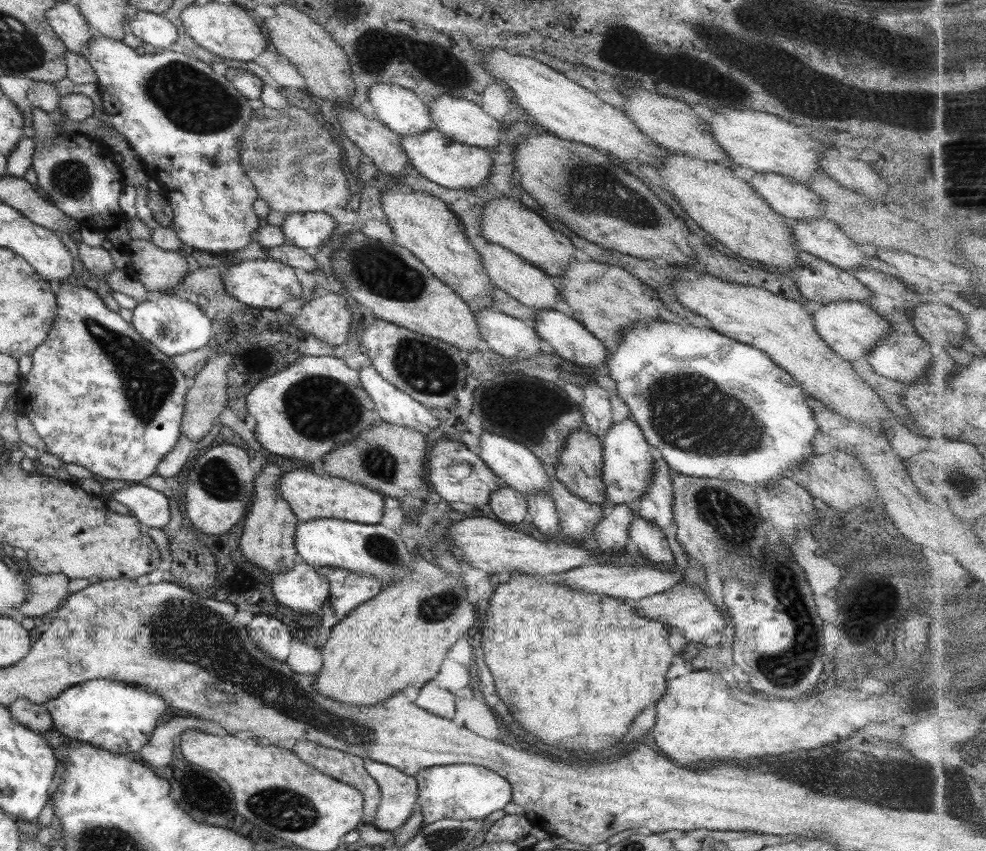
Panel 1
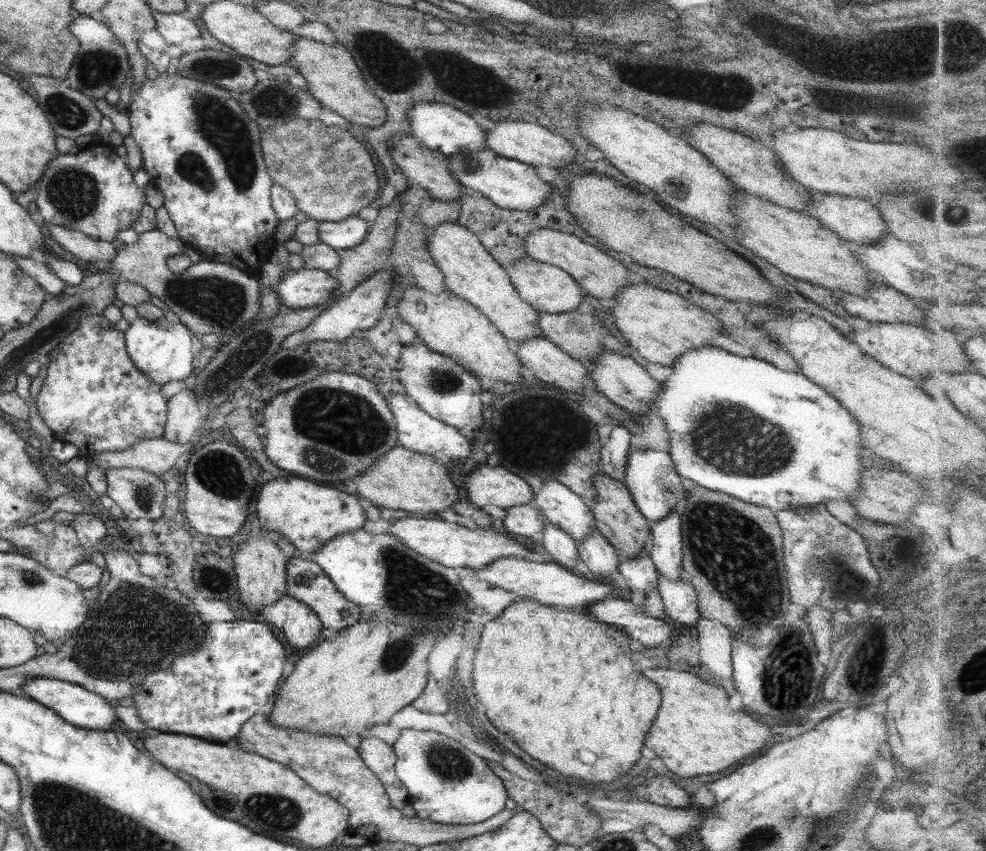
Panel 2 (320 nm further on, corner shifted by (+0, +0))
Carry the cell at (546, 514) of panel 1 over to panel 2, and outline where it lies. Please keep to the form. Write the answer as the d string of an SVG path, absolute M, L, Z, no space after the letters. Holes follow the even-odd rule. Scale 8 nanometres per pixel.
M546 523L542 533L542 546L545 552L551 555L552 560L565 569L573 568L578 558L577 542L549 523Z

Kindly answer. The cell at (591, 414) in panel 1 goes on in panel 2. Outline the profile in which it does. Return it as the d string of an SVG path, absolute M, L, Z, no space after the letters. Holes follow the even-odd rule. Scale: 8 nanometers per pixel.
M614 425L608 441L600 448L600 472L613 480L622 481L625 476L631 434L625 427Z

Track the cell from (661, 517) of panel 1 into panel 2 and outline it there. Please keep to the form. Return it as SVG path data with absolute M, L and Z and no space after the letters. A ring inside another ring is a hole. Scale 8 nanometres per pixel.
M672 510L663 520L649 522L652 544L649 558L658 574L671 582L684 576L680 568L682 540L679 522L681 520L677 512L679 510Z

